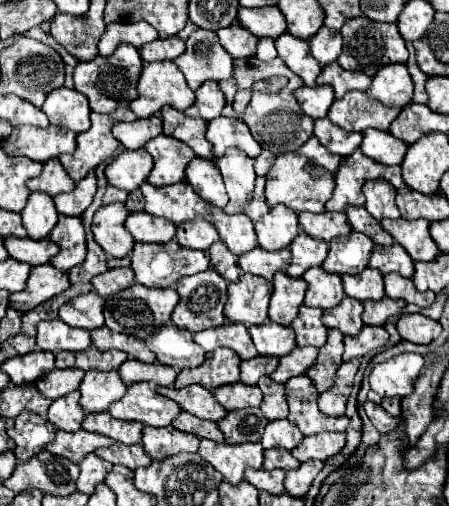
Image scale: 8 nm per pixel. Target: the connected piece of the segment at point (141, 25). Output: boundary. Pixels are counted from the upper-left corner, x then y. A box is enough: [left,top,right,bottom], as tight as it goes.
[98,21,156,57]

